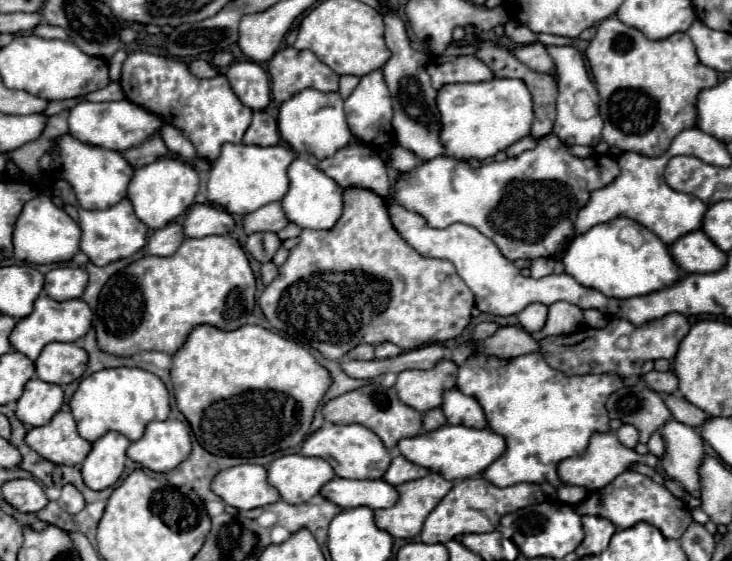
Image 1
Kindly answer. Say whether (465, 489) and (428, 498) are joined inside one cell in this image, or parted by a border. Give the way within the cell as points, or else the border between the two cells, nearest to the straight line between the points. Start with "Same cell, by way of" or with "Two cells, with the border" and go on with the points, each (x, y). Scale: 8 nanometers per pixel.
Two cells, with the border (418, 539), (428, 514), (436, 508), (440, 500), (452, 489), (455, 481)

